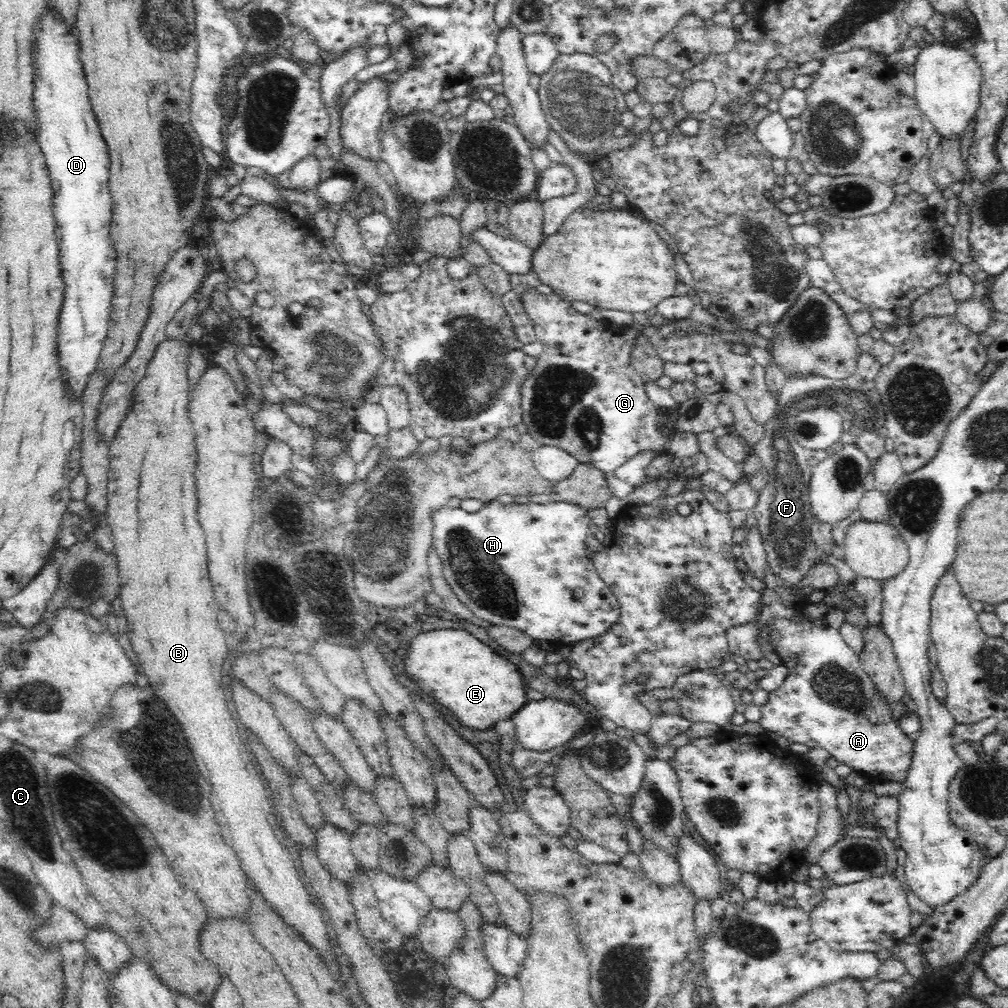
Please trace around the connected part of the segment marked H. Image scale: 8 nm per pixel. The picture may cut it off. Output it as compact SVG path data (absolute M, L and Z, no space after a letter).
M494 499L484 503L483 507L474 513L466 512L461 507L444 506L434 511L431 516L433 522L433 548L441 558L442 573L448 586L456 594L459 601L470 612L473 612L474 616L481 618L483 621L488 621L492 625L516 628L526 633L527 636L530 636L530 639L535 640L537 643L546 640L554 647L567 645L572 648L572 646L580 643L582 640L597 638L607 634L618 623L618 616L620 616L620 603L618 602L617 596L612 592L609 585L601 579L601 576L597 574L592 561L586 555L588 550L584 541L590 534L588 526L591 523L591 518L586 512L586 509L580 508L578 505L568 504L562 501L550 501L546 504L538 504L530 501L525 504L502 504Z

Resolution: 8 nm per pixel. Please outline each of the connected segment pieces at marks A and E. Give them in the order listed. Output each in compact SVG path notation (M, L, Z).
M841 581L824 590L822 604L809 603L807 606L786 606L780 601L776 591L769 588L760 590L762 610L755 622L727 629L729 653L747 660L764 658L760 647L756 645L762 630L769 630L774 651L782 663L787 666L789 674L781 688L770 692L768 701L761 706L759 723L766 732L777 732L790 742L806 744L810 748L823 748L836 758L840 764L848 765L853 772L867 777L882 775L890 782L906 782L912 761L914 737L902 731L899 719L892 715L891 704L875 689L869 676L863 670L859 657L850 649L840 635L842 624L846 623L846 610L849 606L858 606L863 610L863 596L860 596L849 582Z
M442 628L418 634L410 642L410 650L404 660L404 674L426 699L430 698L441 709L448 710L462 726L474 730L494 727L496 722L510 718L529 702L526 683L518 668L463 629Z

